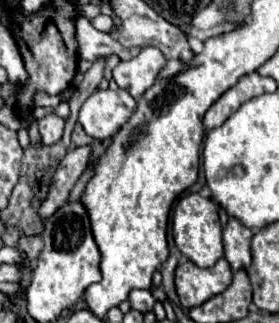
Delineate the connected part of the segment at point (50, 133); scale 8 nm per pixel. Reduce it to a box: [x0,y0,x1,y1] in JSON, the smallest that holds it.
[37,112,63,146]

